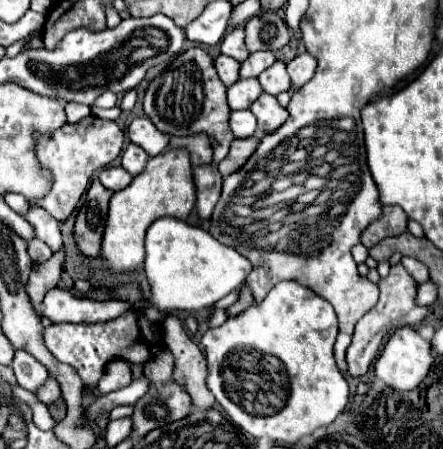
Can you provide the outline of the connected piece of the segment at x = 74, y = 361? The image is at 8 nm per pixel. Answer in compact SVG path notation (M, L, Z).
M141 309L125 311L125 315L119 315L117 319L103 323L49 325L45 327L43 339L45 339L45 347L53 353L53 357L61 363L71 365L87 387L97 387L99 379L107 371L107 365L115 359L145 365L163 351L163 335L159 331L159 325L153 323Z

